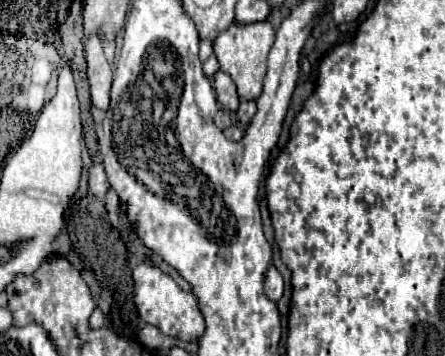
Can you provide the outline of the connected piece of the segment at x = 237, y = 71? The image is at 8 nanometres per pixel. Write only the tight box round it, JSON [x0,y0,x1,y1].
[213,20,275,100]

